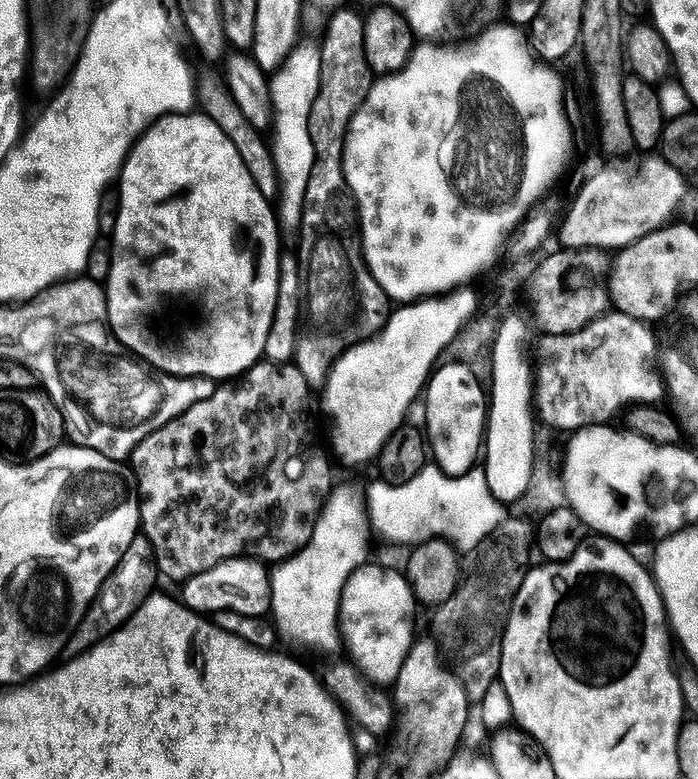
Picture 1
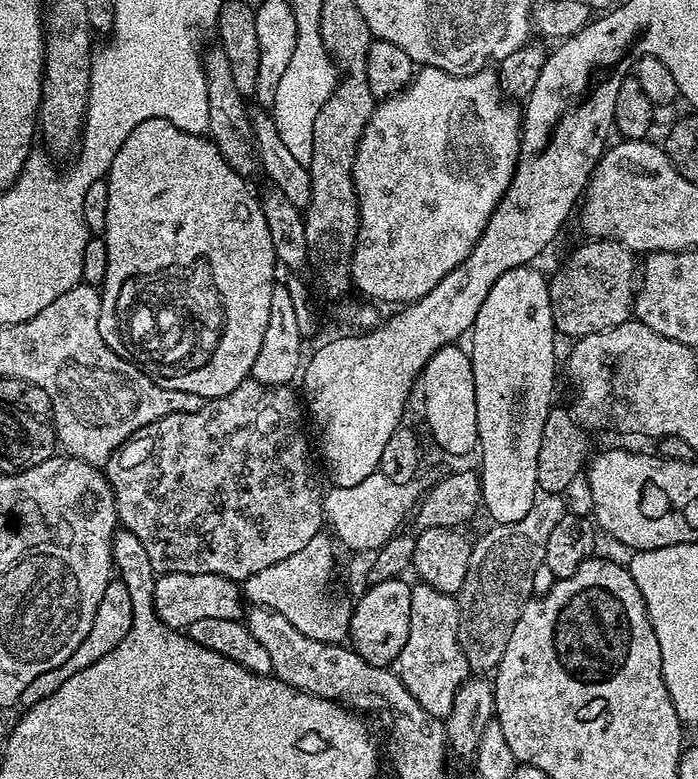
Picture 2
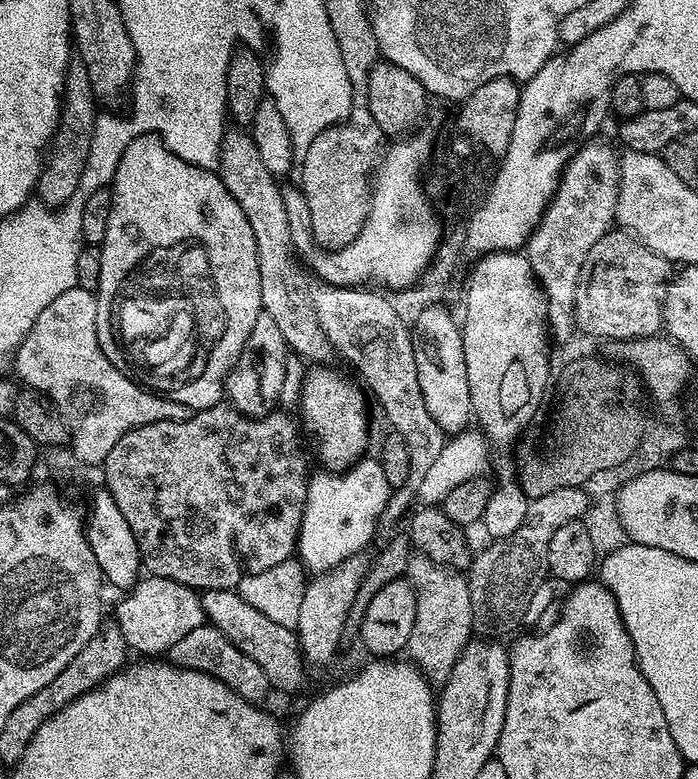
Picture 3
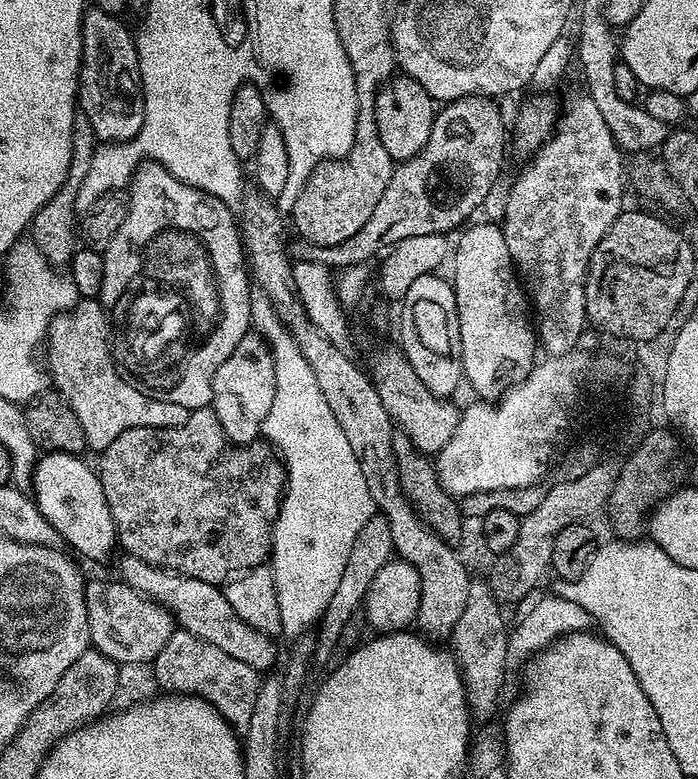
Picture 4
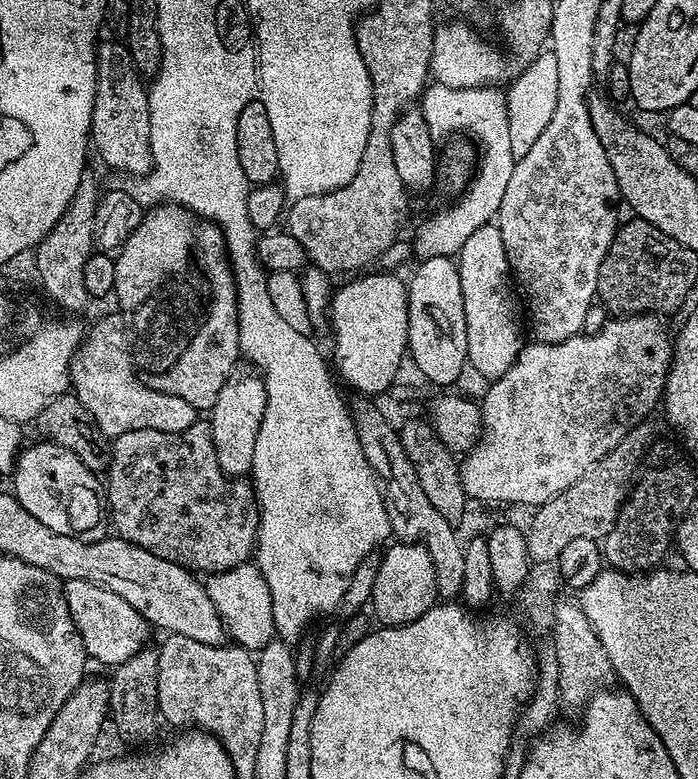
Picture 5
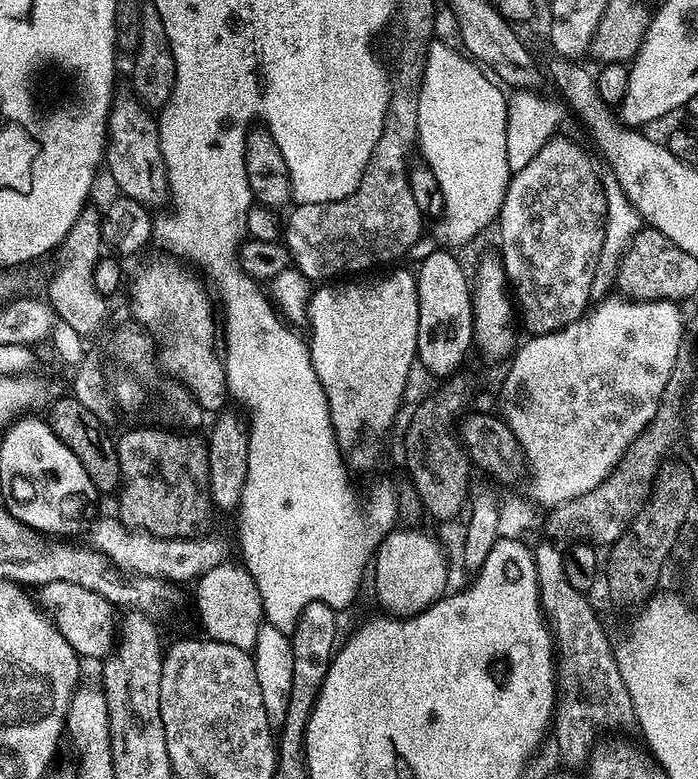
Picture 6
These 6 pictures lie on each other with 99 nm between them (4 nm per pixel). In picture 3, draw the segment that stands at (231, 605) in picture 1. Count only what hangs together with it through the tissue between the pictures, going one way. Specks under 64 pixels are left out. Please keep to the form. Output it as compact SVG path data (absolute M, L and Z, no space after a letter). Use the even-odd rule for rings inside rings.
M151 574L136 581L133 588L123 593L116 608L114 623L122 630L122 638L133 653L144 652L145 657L156 658L168 653L190 630L198 630L206 622L204 602L195 588L187 588L182 582Z

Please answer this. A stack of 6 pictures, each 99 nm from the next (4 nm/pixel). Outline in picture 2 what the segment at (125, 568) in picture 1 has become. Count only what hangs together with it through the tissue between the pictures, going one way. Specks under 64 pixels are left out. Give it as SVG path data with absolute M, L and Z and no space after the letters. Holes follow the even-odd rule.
M119 578L112 579L106 586L106 594L102 594L102 602L98 602L98 611L94 613L94 622L90 622L90 634L86 634L86 638L82 638L78 650L74 650L74 654L70 654L70 658L66 658L66 662L62 662L62 666L58 666L54 670L46 670L46 674L38 674L38 678L34 678L34 682L30 682L30 686L26 686L26 690L22 690L19 703L31 706L42 702L42 698L54 694L54 690L58 690L58 686L62 686L62 682L66 682L66 678L74 678L74 674L78 674L78 670L86 670L86 666L90 666L94 662L98 662L98 658L110 654L110 650L114 650L114 646L118 646L118 642L122 642L122 638L126 638L126 634L130 634L132 615L134 614L132 594L133 589L125 581Z

